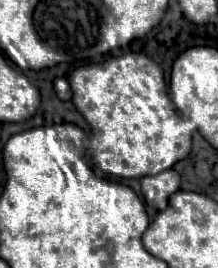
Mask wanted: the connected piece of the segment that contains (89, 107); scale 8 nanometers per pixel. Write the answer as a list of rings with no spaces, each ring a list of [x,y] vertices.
[[[129,52],[76,68],[70,78],[72,102],[88,122],[94,144],[90,158],[98,170],[118,178],[142,178],[172,168],[192,148],[192,126],[182,120],[166,92],[160,66],[144,53]]]

